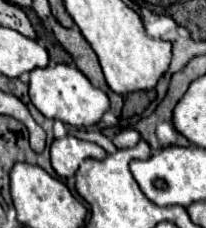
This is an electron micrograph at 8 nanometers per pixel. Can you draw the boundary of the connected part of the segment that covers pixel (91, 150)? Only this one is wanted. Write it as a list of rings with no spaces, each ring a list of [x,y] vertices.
[[[66,135],[64,139],[52,141],[50,157],[52,157],[52,169],[58,173],[58,177],[68,179],[78,171],[78,167],[84,159],[88,159],[88,157],[104,159],[106,151],[96,143],[80,141],[72,135]]]

